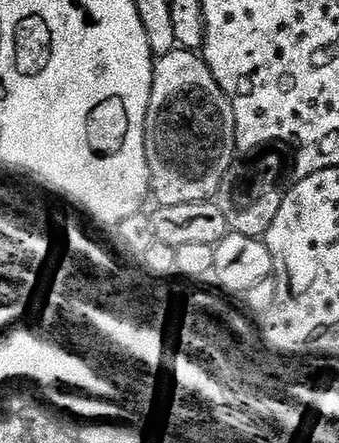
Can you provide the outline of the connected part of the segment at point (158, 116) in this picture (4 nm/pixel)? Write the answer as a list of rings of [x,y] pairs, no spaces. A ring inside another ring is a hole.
[[[179,47],[170,55],[155,58],[152,66],[152,90],[144,124],[146,163],[150,167],[150,193],[155,204],[177,205],[210,201],[220,190],[222,179],[237,160],[236,128],[230,99],[218,87],[210,67],[199,52]]]

